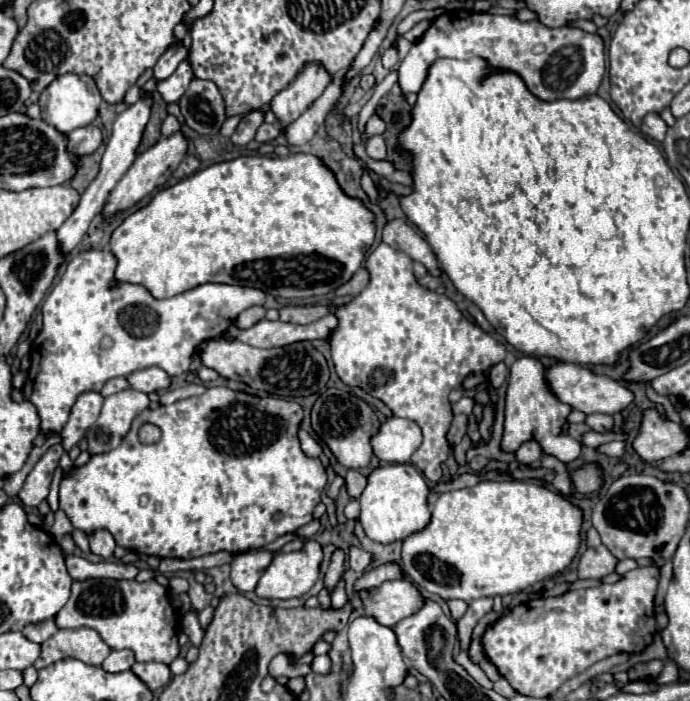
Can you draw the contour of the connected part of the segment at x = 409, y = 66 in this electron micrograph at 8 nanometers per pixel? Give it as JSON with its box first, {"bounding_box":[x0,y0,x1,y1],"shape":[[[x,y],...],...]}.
{"bounding_box":[398,11,606,101],"shape":[[[446,11],[432,19],[428,31],[416,41],[398,69],[402,91],[418,91],[426,69],[440,57],[488,59],[498,69],[518,73],[526,87],[542,101],[582,99],[594,95],[606,71],[604,41],[598,33],[586,33],[574,27],[552,29],[540,21],[520,21],[512,15],[492,15],[474,11]]]}

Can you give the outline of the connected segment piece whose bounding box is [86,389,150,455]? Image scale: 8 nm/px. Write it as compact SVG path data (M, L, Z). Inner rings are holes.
M124 389L106 397L98 421L86 433L88 453L98 455L116 449L126 437L134 417L148 405L148 395L134 389Z

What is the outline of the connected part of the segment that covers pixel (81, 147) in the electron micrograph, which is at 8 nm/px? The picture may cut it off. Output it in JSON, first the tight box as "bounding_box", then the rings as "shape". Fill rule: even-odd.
{"bounding_box":[66,125,102,159],"shape":[[[96,125],[80,127],[80,129],[74,129],[72,133],[68,133],[66,141],[68,141],[68,151],[80,159],[80,157],[92,155],[100,147],[102,131]]]}

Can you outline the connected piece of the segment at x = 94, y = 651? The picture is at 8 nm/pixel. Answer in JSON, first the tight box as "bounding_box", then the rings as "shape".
{"bounding_box":[34,629,112,669],"shape":[[[58,629],[48,641],[42,643],[42,653],[36,659],[34,667],[42,669],[66,657],[80,659],[88,665],[102,665],[110,651],[112,649],[102,641],[102,637],[94,629]]]}

